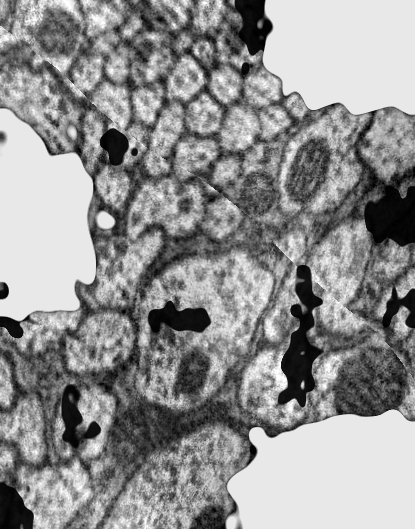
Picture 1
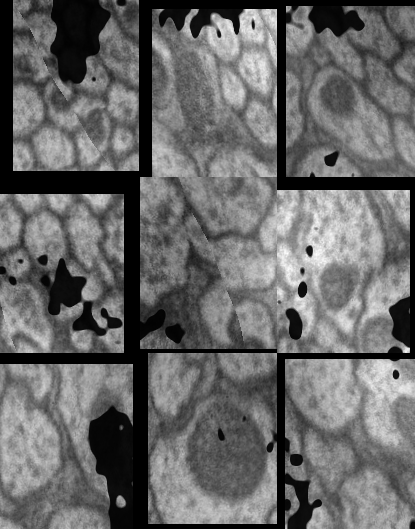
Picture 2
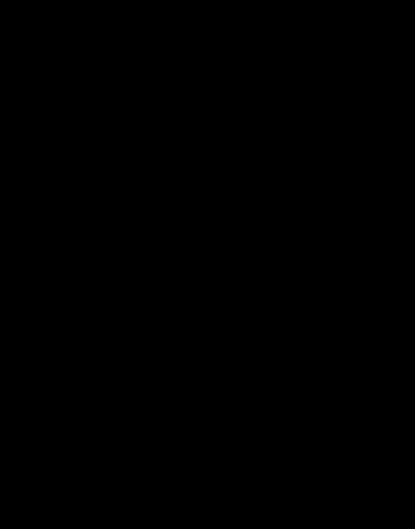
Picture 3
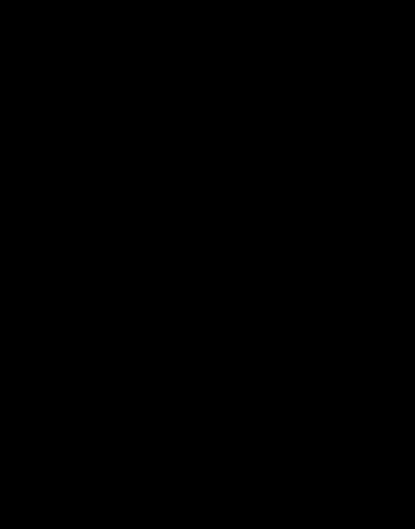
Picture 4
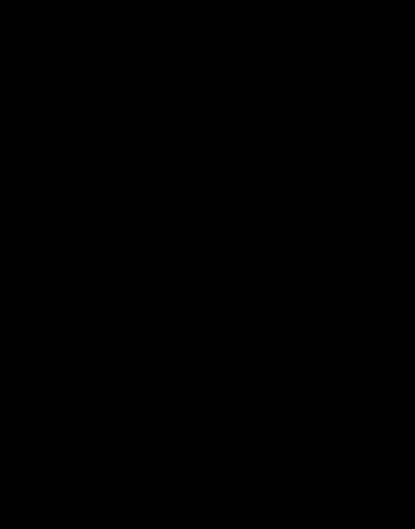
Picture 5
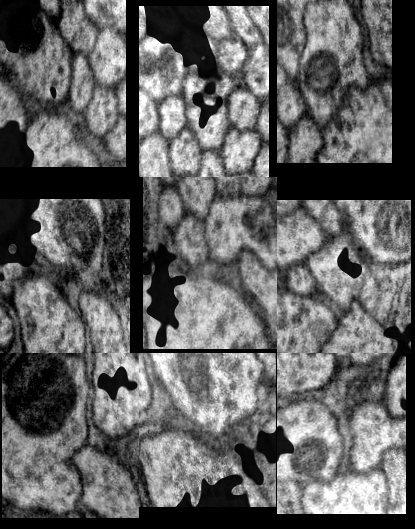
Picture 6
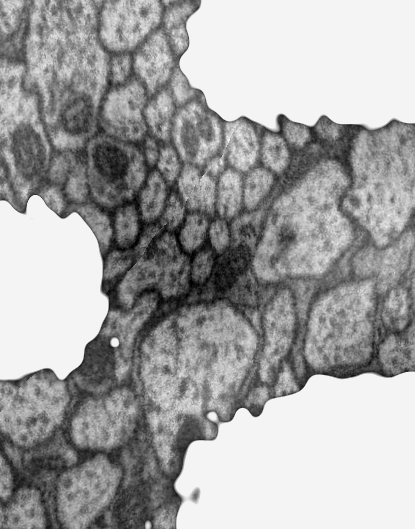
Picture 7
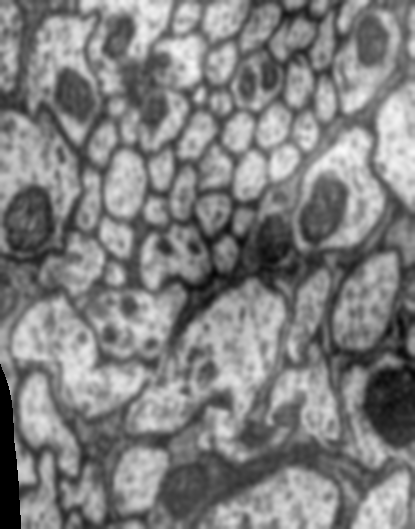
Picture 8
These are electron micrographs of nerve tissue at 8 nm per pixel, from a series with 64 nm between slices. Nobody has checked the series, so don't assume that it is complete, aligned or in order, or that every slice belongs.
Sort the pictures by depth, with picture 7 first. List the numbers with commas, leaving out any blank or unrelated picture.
7, 8, 1, 6, 2

